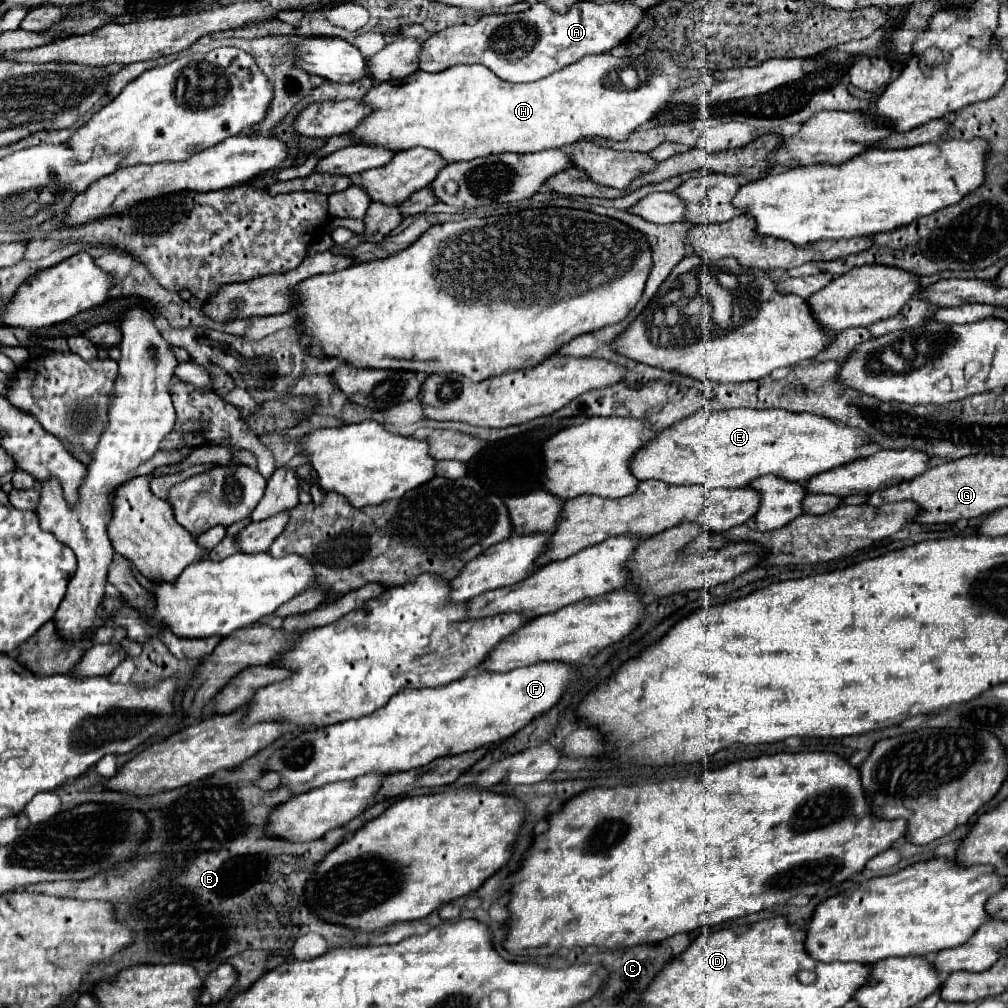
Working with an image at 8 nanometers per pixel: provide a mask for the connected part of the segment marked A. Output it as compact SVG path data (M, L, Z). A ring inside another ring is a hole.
M534 1L528 11L522 13L510 13L510 15L484 15L480 17L474 25L454 25L446 27L440 33L434 33L424 45L420 53L420 69L426 73L438 73L444 71L452 65L458 63L480 63L486 65L492 73L496 73L500 79L510 81L510 83L528 83L528 81L538 81L546 75L556 73L558 69L564 69L584 55L590 53L608 53L610 49L618 47L624 43L624 39L638 27L642 21L644 9L638 7L632 1L618 1L618 3L590 3L590 1L578 1L574 3L568 11L558 13L546 3Z

